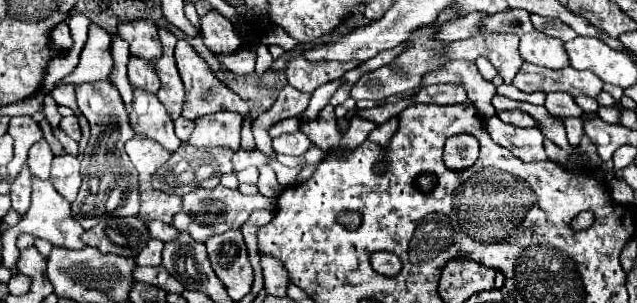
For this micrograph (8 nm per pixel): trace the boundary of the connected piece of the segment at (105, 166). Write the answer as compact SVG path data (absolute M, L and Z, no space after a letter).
M98 80L96 84L80 84L76 88L76 102L80 112L86 116L92 128L90 142L82 160L82 186L78 198L72 202L72 214L84 230L94 228L100 220L118 216L136 216L140 208L138 172L126 156L124 144L134 136L128 124L128 112L122 104L118 90L108 80Z

